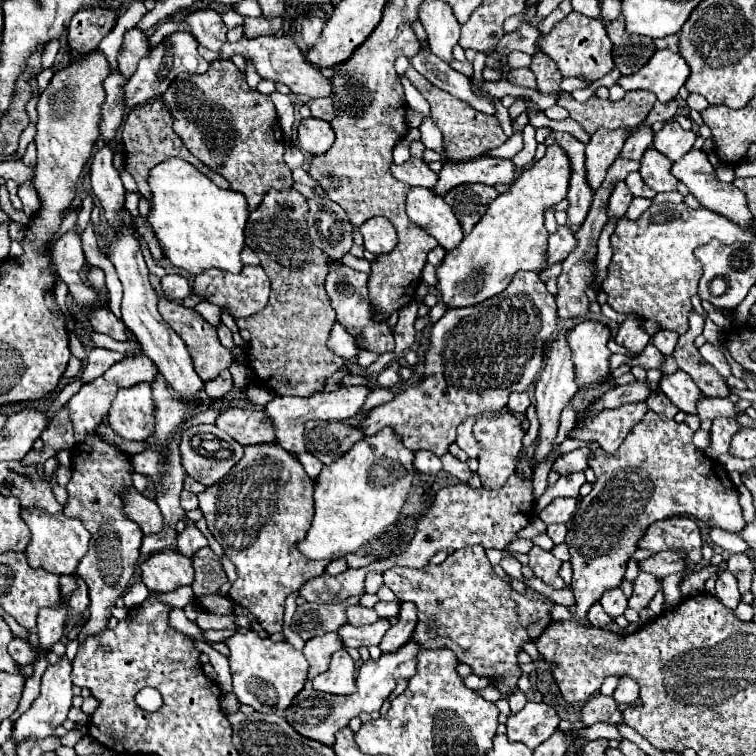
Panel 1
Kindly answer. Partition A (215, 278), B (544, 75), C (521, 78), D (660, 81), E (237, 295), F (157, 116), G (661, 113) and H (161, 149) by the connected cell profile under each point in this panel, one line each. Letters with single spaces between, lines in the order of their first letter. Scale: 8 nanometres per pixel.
A E
B
C
D
F H
G

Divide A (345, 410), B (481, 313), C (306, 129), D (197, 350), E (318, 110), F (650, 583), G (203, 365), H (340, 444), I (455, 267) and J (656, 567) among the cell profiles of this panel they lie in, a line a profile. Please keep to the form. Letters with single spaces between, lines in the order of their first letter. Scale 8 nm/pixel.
A
B
C
D G
E
F
H
I
J

